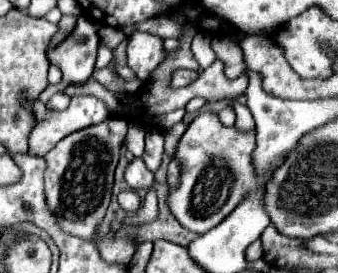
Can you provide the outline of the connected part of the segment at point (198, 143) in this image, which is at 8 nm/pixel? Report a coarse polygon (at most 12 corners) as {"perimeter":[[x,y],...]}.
{"perimeter":[[199,113],[177,143],[173,217],[219,225],[255,183],[255,133]]}

